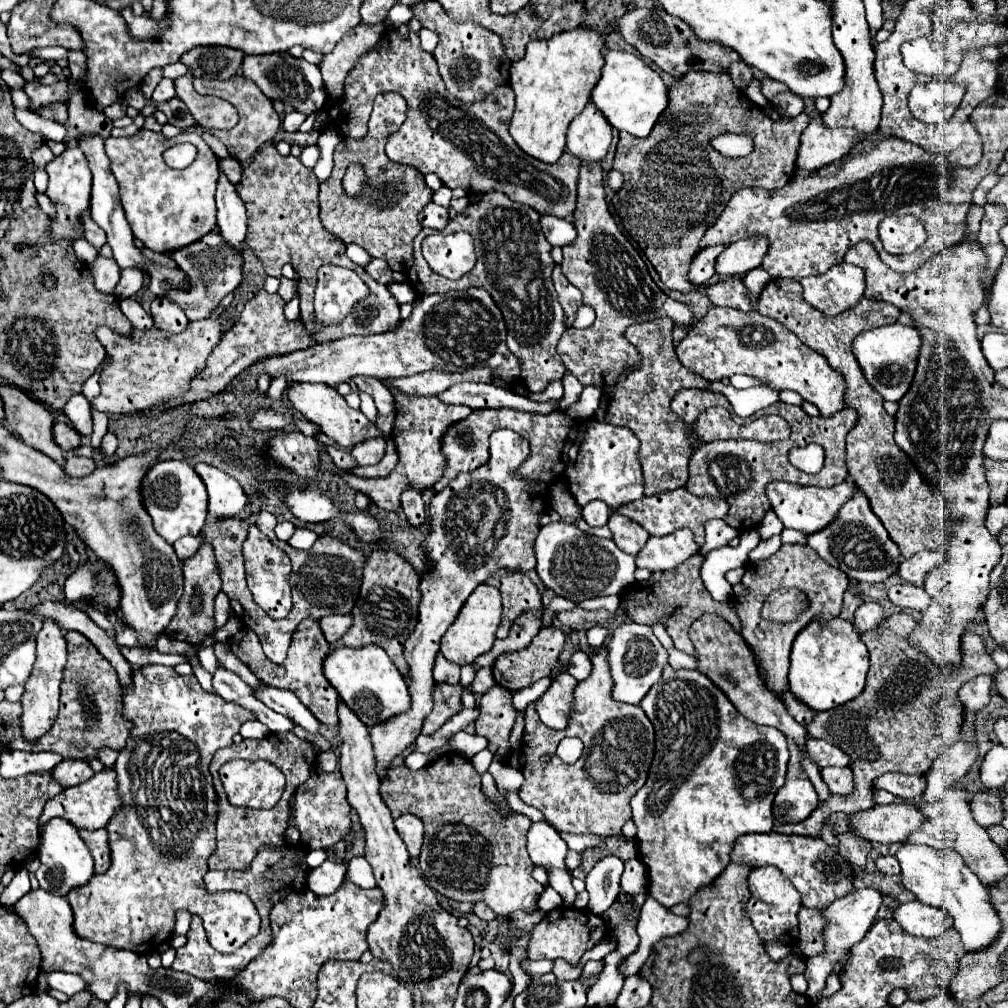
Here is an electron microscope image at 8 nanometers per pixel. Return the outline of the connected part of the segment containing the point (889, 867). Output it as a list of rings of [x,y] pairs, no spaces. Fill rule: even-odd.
[[[879,856],[877,858],[877,870],[883,872],[883,874],[899,874],[901,868],[899,868],[899,862],[893,858],[893,856]]]

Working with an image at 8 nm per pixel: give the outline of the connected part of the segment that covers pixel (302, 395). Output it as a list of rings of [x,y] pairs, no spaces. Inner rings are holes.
[[[295,384],[289,390],[289,400],[291,400],[293,408],[303,414],[305,420],[317,424],[319,430],[329,440],[339,444],[341,448],[353,448],[361,440],[367,440],[367,438],[373,438],[373,436],[381,436],[381,432],[375,428],[375,424],[371,420],[367,420],[367,416],[361,410],[353,410],[345,402],[345,398],[331,386],[325,386],[325,384]]]

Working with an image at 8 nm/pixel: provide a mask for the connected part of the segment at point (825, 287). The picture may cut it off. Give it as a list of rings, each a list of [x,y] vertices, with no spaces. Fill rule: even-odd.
[[[841,262],[829,268],[825,274],[811,276],[801,280],[803,298],[821,312],[837,314],[845,312],[845,308],[853,308],[857,300],[863,298],[865,292],[865,272],[859,266]]]

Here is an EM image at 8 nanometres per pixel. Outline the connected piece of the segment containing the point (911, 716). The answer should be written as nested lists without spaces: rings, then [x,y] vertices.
[[[907,614],[889,616],[879,630],[871,630],[861,634],[861,642],[867,646],[871,654],[871,668],[867,674],[865,690],[847,704],[841,704],[833,710],[819,712],[813,722],[807,726],[811,738],[823,738],[835,746],[839,746],[849,758],[849,768],[855,774],[855,788],[847,796],[829,796],[825,804],[819,804],[815,812],[799,822],[799,824],[781,824],[773,830],[781,834],[801,834],[801,836],[819,836],[823,822],[835,812],[857,812],[873,806],[873,780],[885,772],[901,772],[901,774],[925,774],[933,760],[945,752],[945,748],[957,742],[957,732],[961,724],[961,704],[955,702],[953,708],[953,724],[937,724],[929,716],[929,708],[939,700],[957,700],[957,690],[961,684],[979,674],[995,676],[999,672],[997,664],[991,660],[989,652],[985,650],[983,640],[973,634],[965,632],[963,644],[963,664],[949,680],[941,678],[941,670],[933,668],[929,660],[921,656],[921,652],[913,652],[909,648],[909,632],[913,630],[915,618]]]

